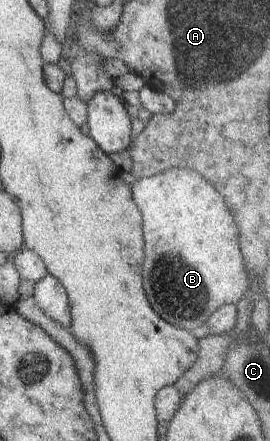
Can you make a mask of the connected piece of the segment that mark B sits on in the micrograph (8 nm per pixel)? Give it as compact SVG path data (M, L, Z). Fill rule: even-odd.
M174 168L154 177L142 177L131 186L132 201L144 220L142 280L152 309L159 318L193 332L223 305L234 304L249 294L249 275L240 250L240 232L222 196L194 170Z

